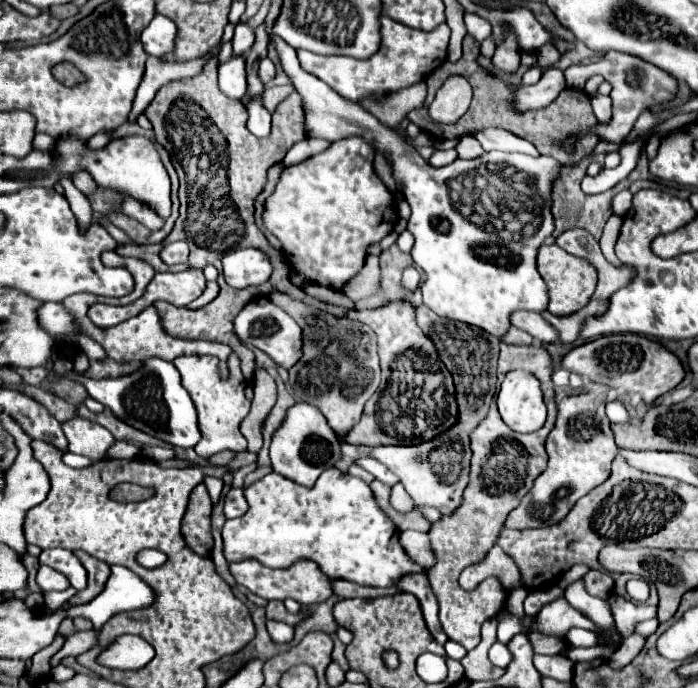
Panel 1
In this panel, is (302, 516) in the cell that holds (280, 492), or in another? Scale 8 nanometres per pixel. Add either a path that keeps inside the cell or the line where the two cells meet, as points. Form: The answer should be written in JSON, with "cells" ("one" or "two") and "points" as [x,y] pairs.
{"cells":"one","points":[[292,505]]}

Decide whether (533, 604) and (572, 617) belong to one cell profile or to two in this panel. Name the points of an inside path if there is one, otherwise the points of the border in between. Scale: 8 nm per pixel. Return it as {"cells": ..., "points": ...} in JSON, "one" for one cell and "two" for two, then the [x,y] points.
{"cells":"two","points":[[535,616],[538,615],[538,612],[540,612],[540,610],[542,610],[542,608],[545,606],[545,603],[548,603],[549,601],[564,596]]}

